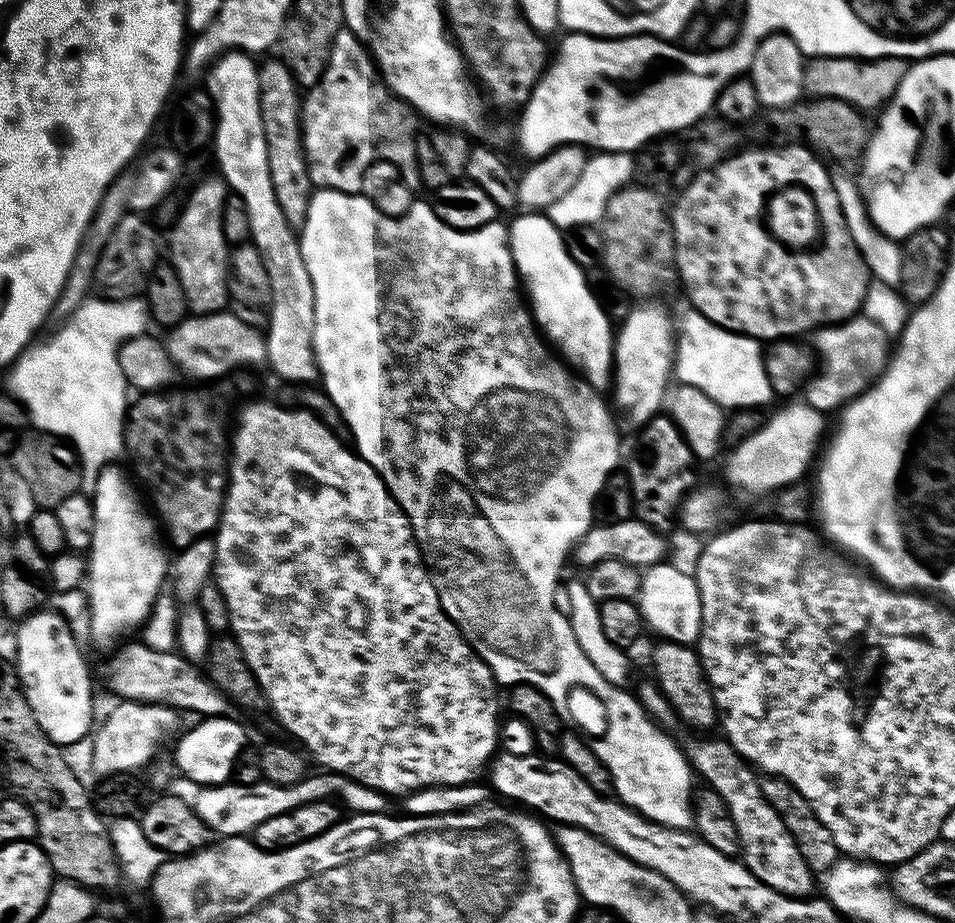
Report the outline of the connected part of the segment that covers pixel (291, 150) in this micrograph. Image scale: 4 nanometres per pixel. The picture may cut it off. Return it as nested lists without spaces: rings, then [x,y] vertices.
[[[279,59],[276,60],[266,63],[265,66],[263,64],[260,72],[260,113],[266,134],[267,161],[270,162],[271,182],[275,186],[276,197],[289,227],[300,228],[308,214],[314,183],[303,150],[300,92],[287,65]]]

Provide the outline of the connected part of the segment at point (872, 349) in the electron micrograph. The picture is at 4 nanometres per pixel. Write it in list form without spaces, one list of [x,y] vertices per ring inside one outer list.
[[[856,316],[839,325],[824,326],[824,329],[815,331],[815,336],[816,346],[826,358],[831,372],[815,375],[807,383],[804,400],[814,409],[830,412],[838,407],[838,410],[857,399],[869,387],[873,378],[881,375],[887,367],[890,358],[889,333],[867,316]]]

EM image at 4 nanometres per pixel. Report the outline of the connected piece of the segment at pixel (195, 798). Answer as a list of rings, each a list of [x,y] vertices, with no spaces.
[[[320,770],[320,773],[310,774],[302,782],[297,784],[282,785],[259,782],[251,788],[248,784],[232,784],[225,782],[215,786],[200,786],[196,793],[190,796],[191,803],[197,812],[205,818],[211,818],[211,827],[216,828],[224,838],[240,838],[251,833],[266,818],[274,818],[283,812],[293,812],[304,804],[319,804],[321,802],[339,802],[345,804],[352,814],[384,814],[389,811],[389,797],[379,792],[377,788],[371,788],[354,780],[351,776],[345,776],[342,772]]]

